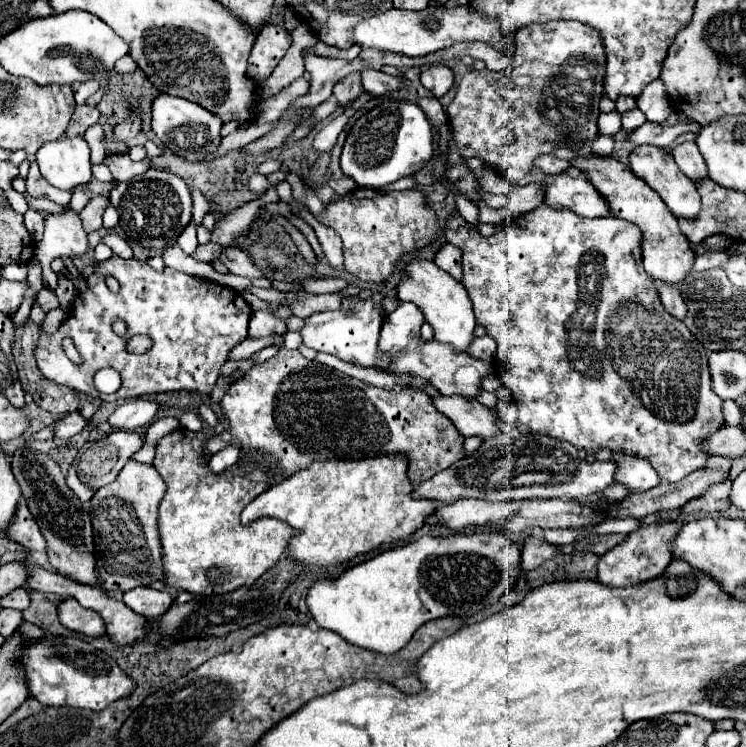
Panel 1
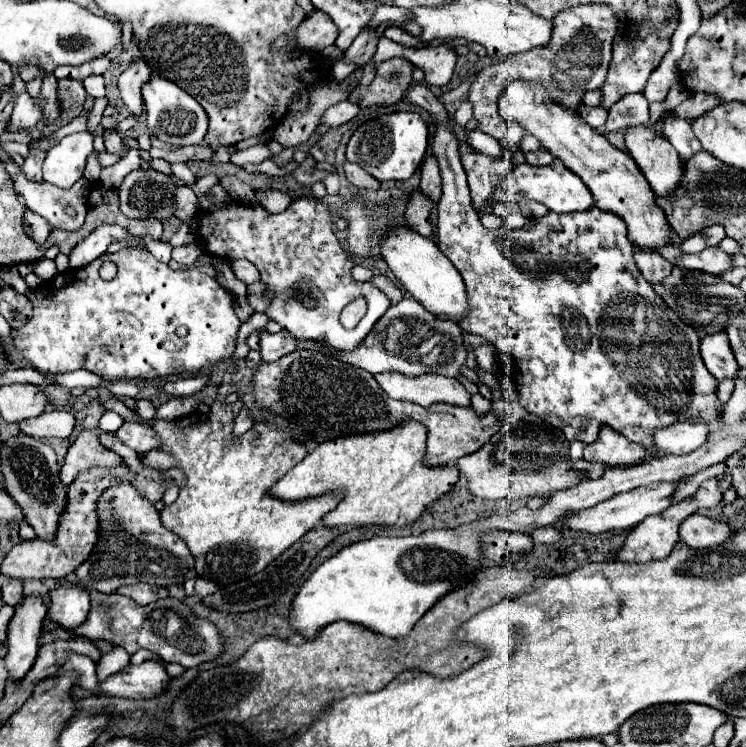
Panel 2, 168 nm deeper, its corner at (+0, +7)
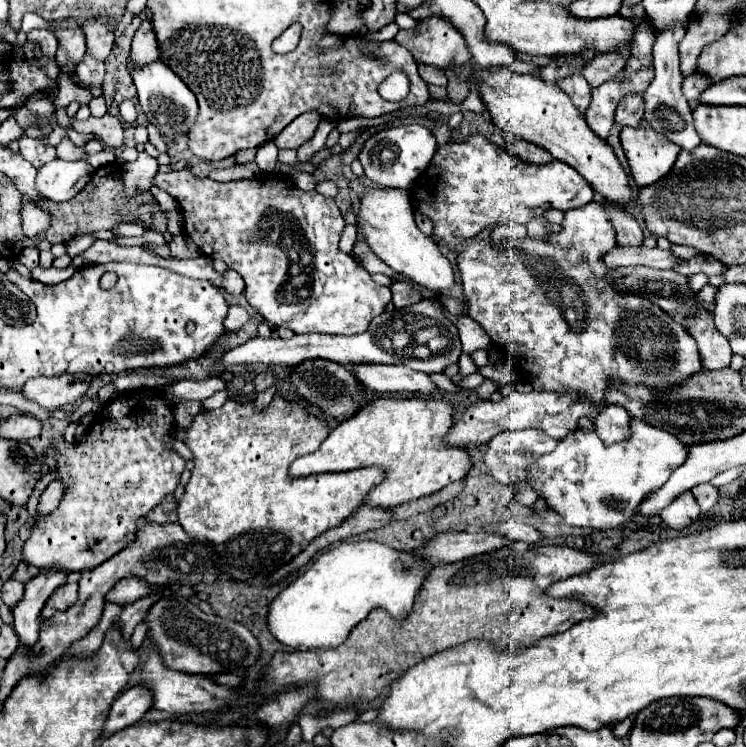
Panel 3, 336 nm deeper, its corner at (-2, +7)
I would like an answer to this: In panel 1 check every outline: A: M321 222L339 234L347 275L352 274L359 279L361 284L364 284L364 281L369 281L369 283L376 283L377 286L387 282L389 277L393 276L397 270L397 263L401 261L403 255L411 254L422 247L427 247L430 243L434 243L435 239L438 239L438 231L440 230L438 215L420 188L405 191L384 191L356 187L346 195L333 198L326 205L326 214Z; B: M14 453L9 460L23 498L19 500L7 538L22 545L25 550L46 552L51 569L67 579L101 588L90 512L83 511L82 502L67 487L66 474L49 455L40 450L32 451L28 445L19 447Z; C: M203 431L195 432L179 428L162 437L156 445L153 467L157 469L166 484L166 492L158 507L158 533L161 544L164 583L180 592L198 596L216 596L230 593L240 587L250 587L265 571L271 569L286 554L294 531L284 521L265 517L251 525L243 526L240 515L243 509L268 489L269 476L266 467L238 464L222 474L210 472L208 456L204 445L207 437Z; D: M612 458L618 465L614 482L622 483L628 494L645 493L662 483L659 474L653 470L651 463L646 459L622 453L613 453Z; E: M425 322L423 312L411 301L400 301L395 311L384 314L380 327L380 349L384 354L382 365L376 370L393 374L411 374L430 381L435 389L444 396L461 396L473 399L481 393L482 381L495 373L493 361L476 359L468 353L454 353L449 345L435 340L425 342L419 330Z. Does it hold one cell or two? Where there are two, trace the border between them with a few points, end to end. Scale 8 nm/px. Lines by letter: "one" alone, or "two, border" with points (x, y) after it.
A: one
B: two, border (23, 498), (30, 514), (44, 536), (46, 551)
C: one
D: one
E: one

